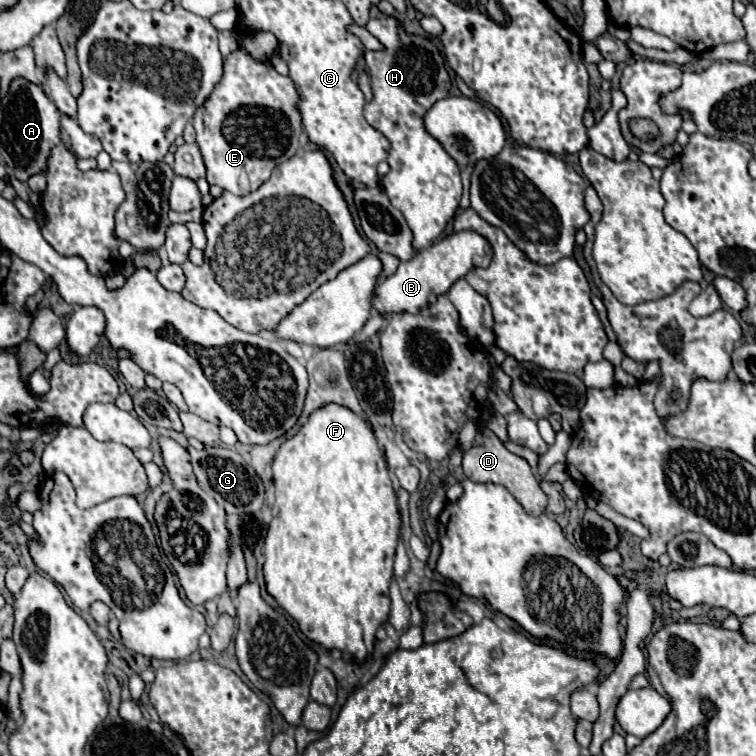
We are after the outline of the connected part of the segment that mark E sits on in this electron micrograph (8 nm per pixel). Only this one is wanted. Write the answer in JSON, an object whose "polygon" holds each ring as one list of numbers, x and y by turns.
{"polygon":[[242,47,224,57,220,85,212,89,212,97,200,107,202,131,196,133,196,143,208,169,208,183,234,195,248,195,258,189,272,169,288,161,300,147,304,127,298,103,296,83,288,75,280,75,270,63,254,59]]}

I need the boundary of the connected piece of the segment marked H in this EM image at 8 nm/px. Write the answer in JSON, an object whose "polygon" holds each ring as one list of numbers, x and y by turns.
{"polygon":[[396,17,370,19,366,29,382,43,380,51,364,51,372,87,372,101,364,105,364,117,390,141,386,157,390,171,380,185,412,229,414,249,426,249,444,233,462,195,460,167,424,127,424,113,448,95,450,75,440,49,424,35,406,33]]}

